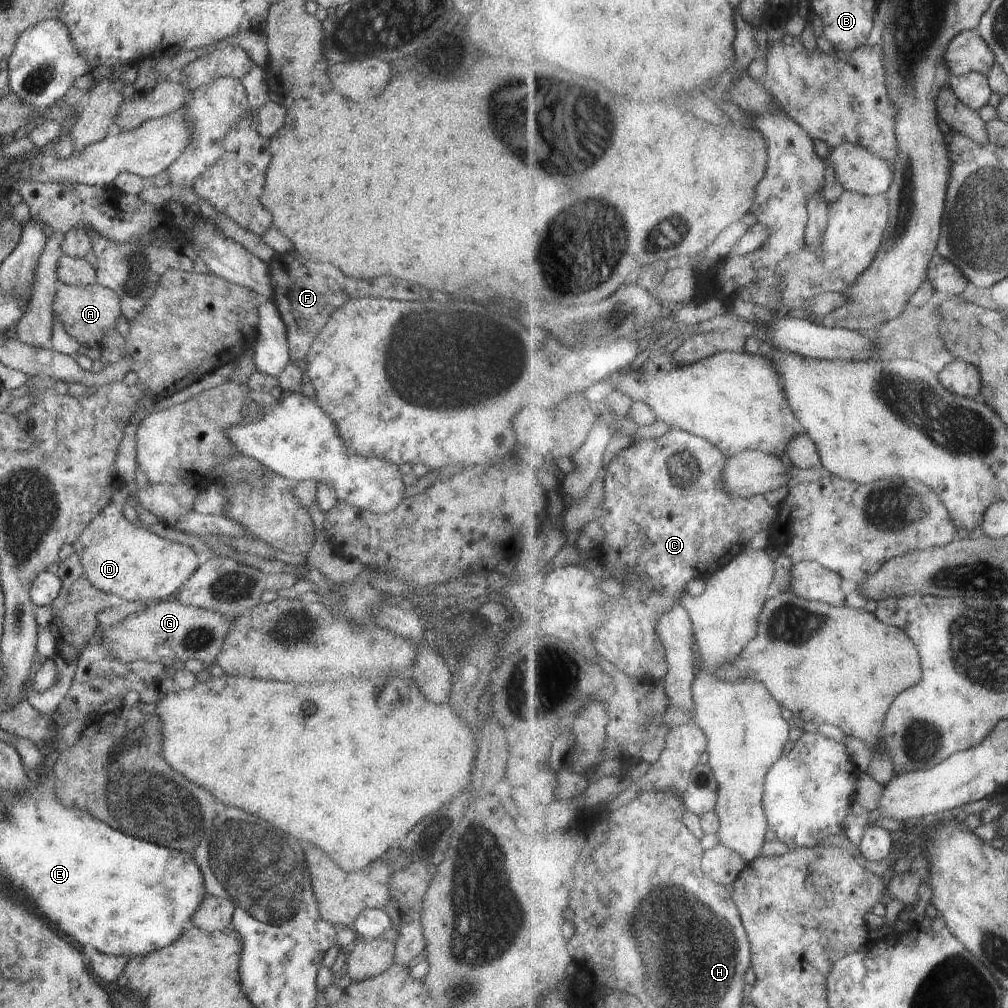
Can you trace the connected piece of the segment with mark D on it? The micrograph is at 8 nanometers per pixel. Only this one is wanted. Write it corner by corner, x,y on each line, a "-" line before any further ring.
124,485
73,544
85,576
96,589
119,597
122,602
149,604
175,598
204,558
190,546
160,538
127,520
122,509
128,498
129,490

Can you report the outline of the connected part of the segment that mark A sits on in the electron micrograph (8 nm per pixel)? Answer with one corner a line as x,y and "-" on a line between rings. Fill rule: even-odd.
57,282
52,309
53,315
56,314
60,318
61,326
80,347
100,347
104,334
108,334
108,329
116,330
116,319
122,316
119,297
112,290
97,284
76,286

